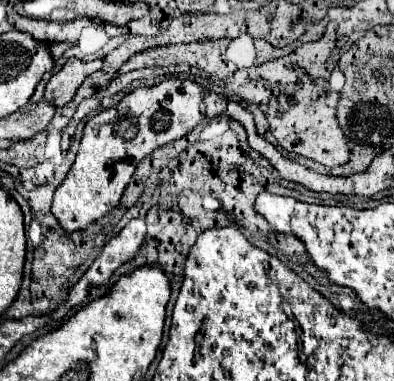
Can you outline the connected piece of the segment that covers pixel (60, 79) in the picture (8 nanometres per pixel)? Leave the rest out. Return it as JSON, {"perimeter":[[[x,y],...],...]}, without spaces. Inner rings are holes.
{"perimeter":[[[68,59],[62,69],[50,77],[50,81],[46,83],[46,89],[44,89],[44,99],[54,105],[54,107],[62,107],[66,105],[68,101],[72,101],[72,97],[76,95],[78,87],[82,85],[82,81],[98,71],[102,67],[102,61],[96,59],[96,61],[90,61],[90,63],[84,63],[80,59]]]}

